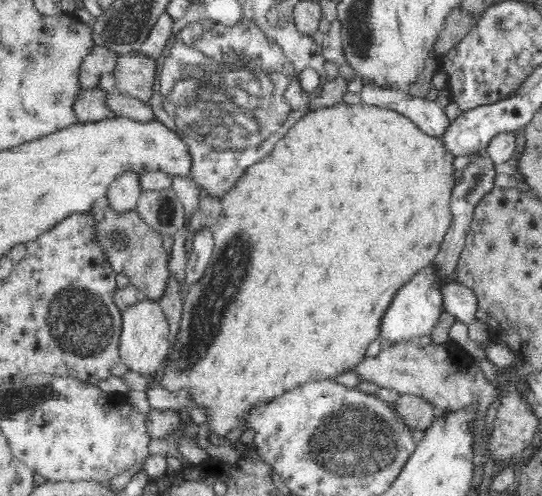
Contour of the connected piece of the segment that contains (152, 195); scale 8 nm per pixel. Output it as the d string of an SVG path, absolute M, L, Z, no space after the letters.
M172 187L142 190L136 210L143 222L161 236L174 235L187 223L184 205Z

